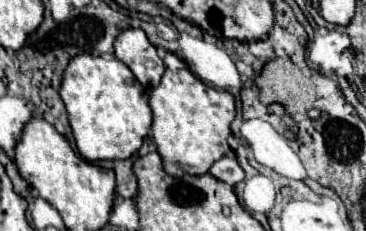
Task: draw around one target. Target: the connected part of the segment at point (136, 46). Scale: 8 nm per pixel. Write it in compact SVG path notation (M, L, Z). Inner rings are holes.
M139 28L125 30L115 40L115 56L131 68L135 78L145 88L155 88L163 78L165 64L157 56L157 48L149 42L147 34Z

